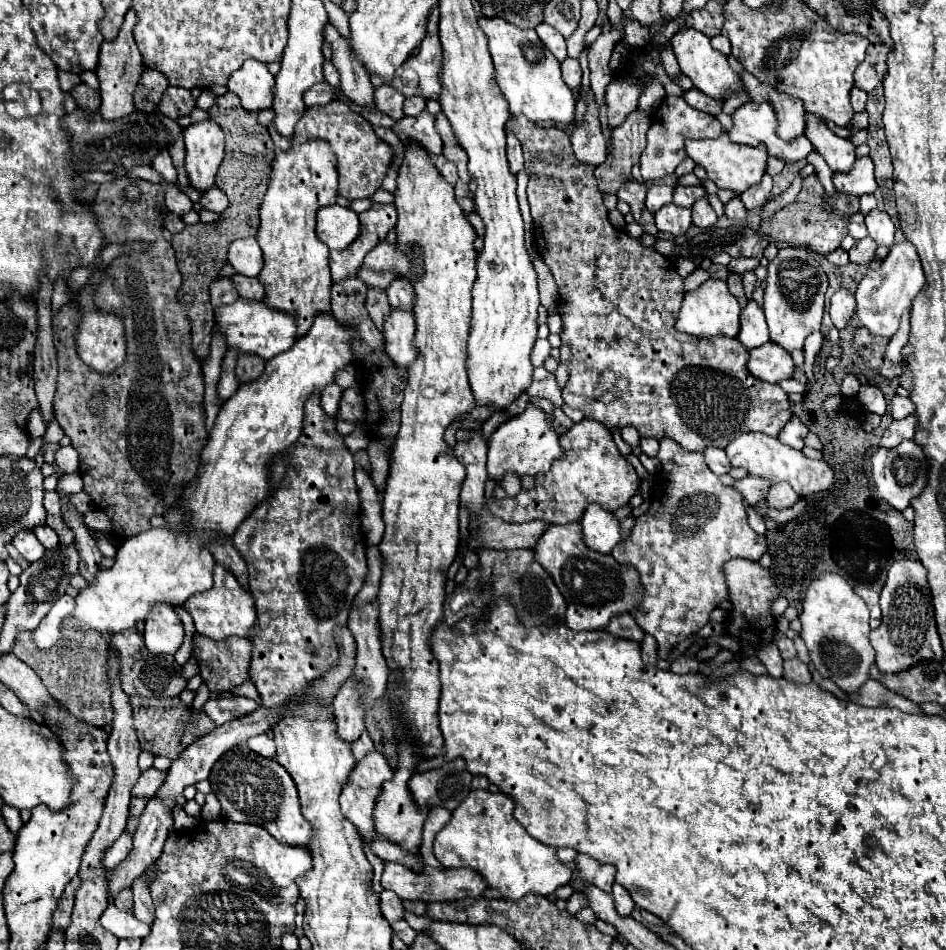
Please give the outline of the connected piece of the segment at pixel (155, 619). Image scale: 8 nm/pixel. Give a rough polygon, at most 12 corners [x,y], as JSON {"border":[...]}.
{"border":[[169,604],[145,618],[145,644],[153,654],[175,654],[183,624]]}

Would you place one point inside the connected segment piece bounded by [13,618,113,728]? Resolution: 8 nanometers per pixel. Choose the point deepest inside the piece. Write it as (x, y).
(75, 670)

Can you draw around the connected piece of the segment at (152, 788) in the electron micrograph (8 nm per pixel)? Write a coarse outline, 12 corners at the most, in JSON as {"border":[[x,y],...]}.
{"border":[[145,770],[133,786],[133,796],[155,796],[167,772]]}

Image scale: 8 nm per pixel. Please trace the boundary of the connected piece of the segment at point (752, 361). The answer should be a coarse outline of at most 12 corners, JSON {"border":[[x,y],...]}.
{"border":[[775,342],[749,350],[749,372],[763,382],[795,374],[791,354]]}

